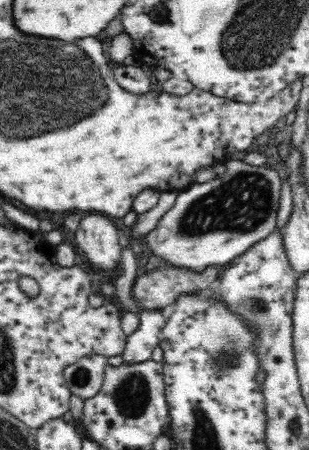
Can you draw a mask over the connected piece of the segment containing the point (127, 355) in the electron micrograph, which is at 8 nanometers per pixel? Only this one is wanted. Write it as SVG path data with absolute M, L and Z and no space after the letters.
M151 310L139 315L139 329L127 336L126 346L122 353L122 363L130 366L151 360L151 352L159 345L159 333L166 324L167 311Z

